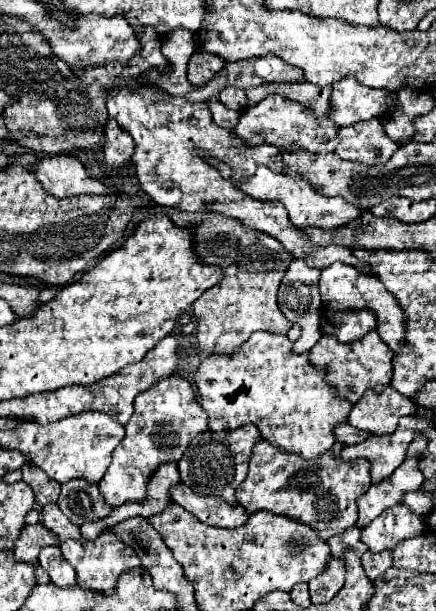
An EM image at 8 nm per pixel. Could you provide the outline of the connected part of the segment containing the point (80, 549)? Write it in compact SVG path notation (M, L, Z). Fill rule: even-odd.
M103 533L95 541L67 539L61 543L61 551L63 551L63 557L77 571L77 585L83 589L95 589L95 591L111 593L115 587L115 581L121 573L125 573L133 567L139 567L139 557L135 555L135 549L131 549L117 535L111 535L111 533Z

